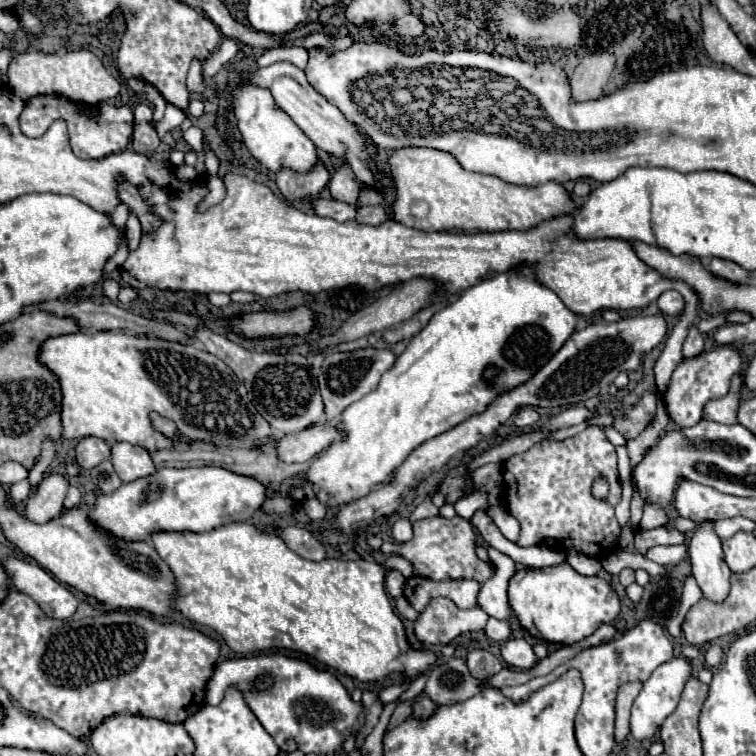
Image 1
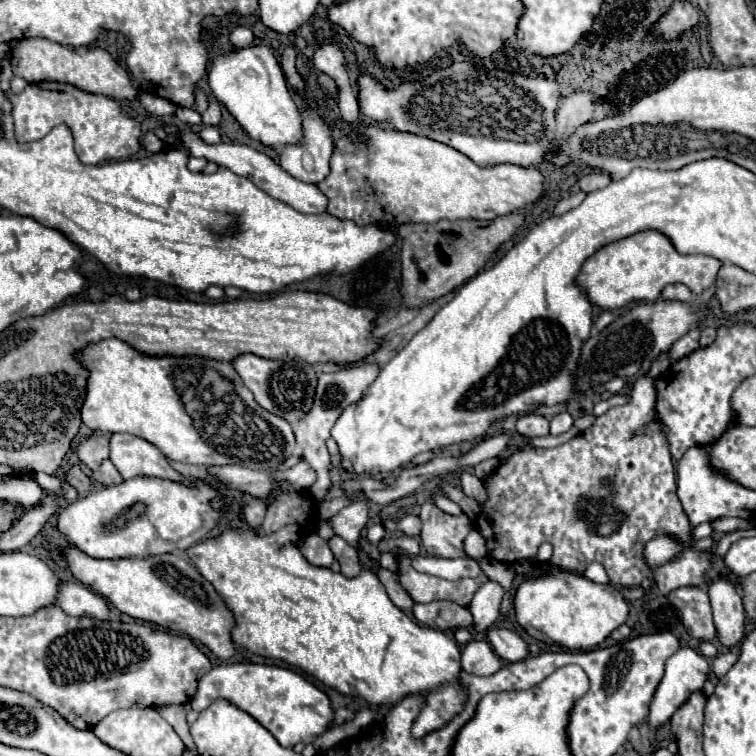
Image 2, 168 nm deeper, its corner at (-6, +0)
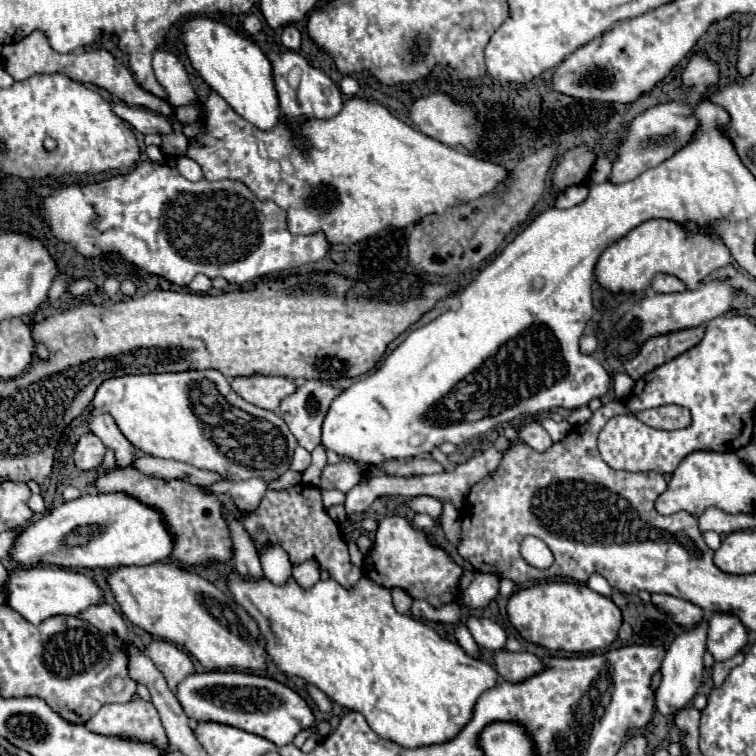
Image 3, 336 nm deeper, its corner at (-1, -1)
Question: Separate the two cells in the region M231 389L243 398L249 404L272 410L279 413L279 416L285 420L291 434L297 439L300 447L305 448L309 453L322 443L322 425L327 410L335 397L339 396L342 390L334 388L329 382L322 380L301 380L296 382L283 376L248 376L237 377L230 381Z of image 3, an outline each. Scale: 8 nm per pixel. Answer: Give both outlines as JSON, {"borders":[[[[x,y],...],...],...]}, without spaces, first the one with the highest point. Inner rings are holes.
{"borders":[[[[283,376],[237,377],[230,381],[231,389],[249,404],[278,413],[281,400],[296,390],[298,382]]],[[[301,380],[290,396],[281,400],[279,416],[285,420],[300,447],[309,453],[322,443],[322,425],[327,410],[342,390],[322,380]]]]}

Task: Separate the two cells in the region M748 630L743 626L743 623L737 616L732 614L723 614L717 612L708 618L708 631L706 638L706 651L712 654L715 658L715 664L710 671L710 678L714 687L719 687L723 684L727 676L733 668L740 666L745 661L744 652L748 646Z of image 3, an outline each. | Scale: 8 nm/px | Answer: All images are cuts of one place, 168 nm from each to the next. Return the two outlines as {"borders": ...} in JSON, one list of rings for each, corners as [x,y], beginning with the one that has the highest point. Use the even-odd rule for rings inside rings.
{"borders":[[[[717,612],[708,618],[706,651],[715,658],[715,663],[725,662],[734,658],[738,652],[745,652],[748,646],[748,630],[737,616]]],[[[738,652],[737,655],[734,656],[734,658],[731,658],[731,660],[727,660],[725,662],[721,663],[715,663],[710,671],[710,678],[712,683],[714,683],[714,687],[719,687],[723,684],[727,676],[729,676],[729,673],[733,668],[736,666],[740,666],[742,662],[745,661],[744,652]]]]}

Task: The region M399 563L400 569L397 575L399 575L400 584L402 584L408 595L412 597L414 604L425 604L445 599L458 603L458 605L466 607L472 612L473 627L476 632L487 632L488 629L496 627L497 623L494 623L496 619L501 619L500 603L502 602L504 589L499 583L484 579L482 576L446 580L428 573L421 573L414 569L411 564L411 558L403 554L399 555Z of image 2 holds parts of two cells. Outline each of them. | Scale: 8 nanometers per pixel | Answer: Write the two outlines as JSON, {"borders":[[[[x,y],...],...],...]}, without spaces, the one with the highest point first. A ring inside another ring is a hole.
{"borders":[[[[403,554],[399,555],[399,563],[400,569],[397,575],[399,575],[400,584],[412,597],[414,604],[448,599],[467,608],[474,593],[484,581],[482,576],[446,580],[428,573],[421,573],[414,569],[411,558]]],[[[484,579],[480,588],[474,593],[467,609],[473,615],[473,627],[476,632],[487,632],[496,627],[496,619],[501,619],[500,603],[504,589],[499,583]]]]}

